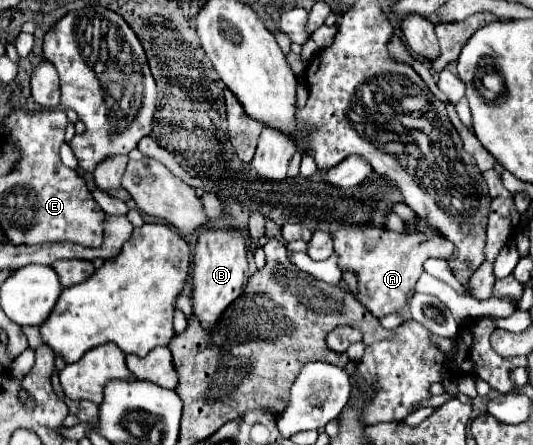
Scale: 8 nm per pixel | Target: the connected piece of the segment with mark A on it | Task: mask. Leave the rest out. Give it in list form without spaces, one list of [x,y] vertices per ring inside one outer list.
[[[415,218],[415,222],[407,226],[407,234],[379,230],[370,224],[350,224],[331,232],[331,236],[341,272],[353,272],[357,276],[355,300],[377,318],[403,310],[427,258],[449,258],[449,254],[453,254],[453,244],[437,238],[421,218]]]

